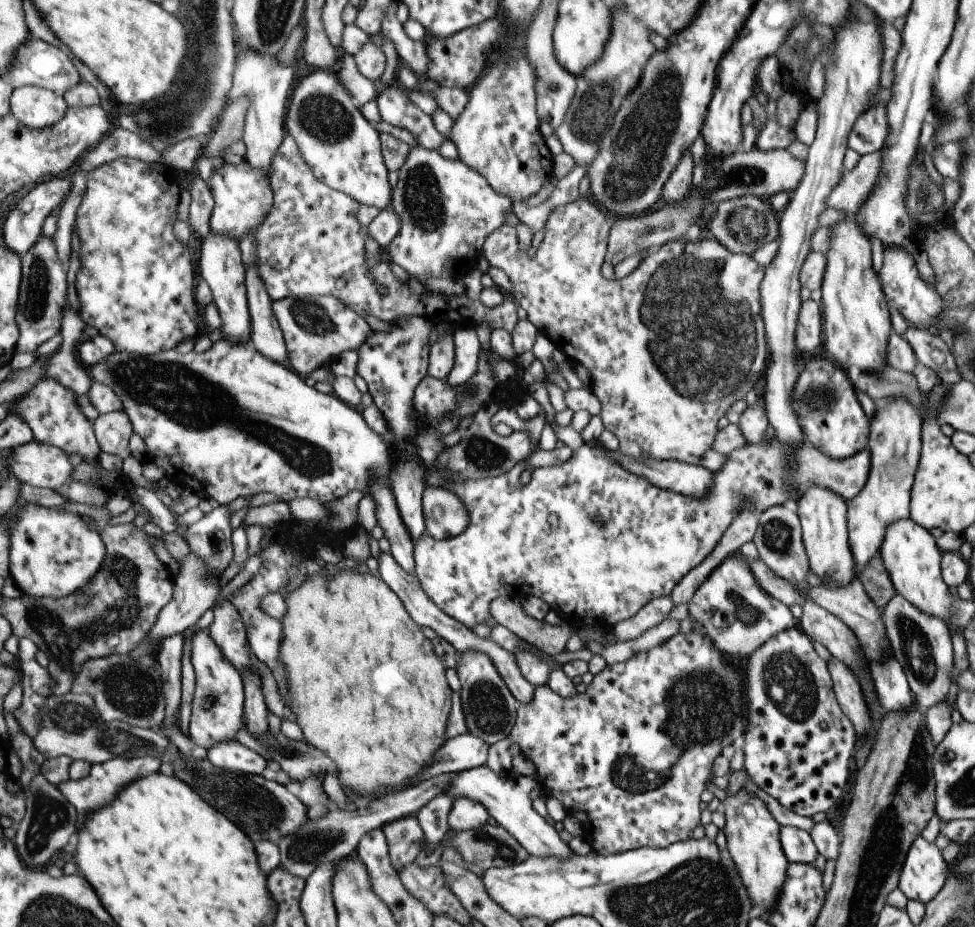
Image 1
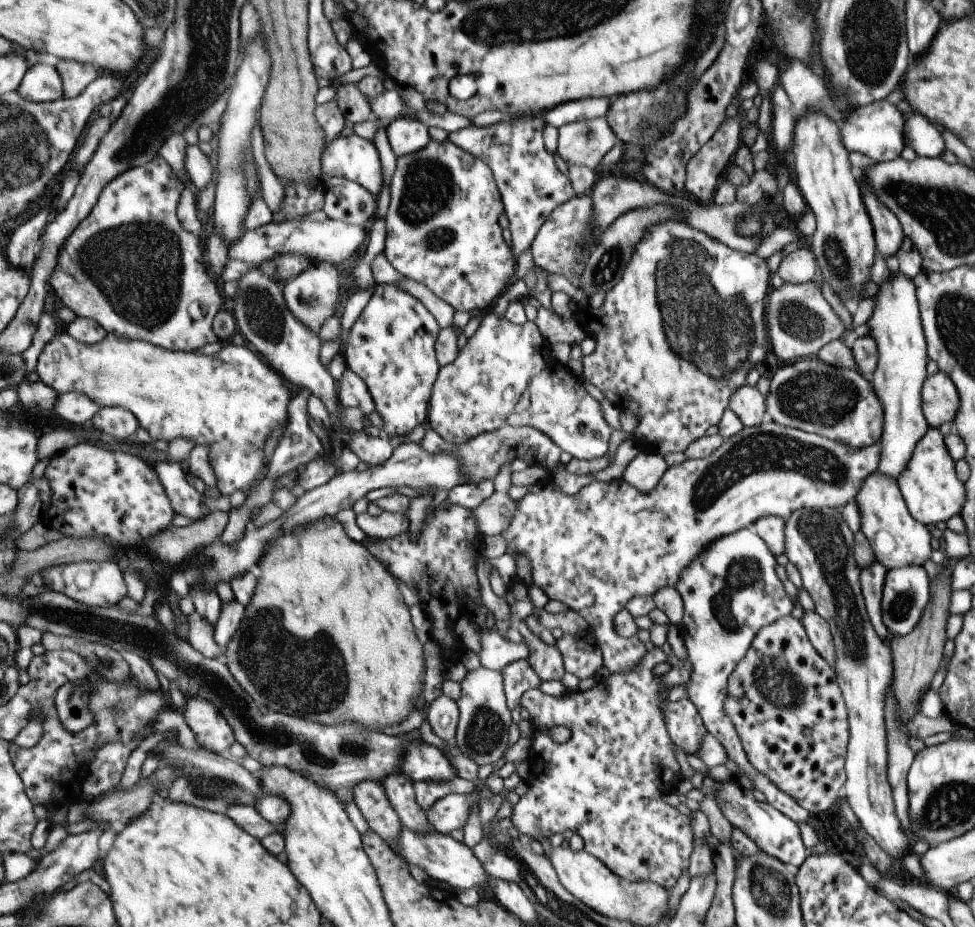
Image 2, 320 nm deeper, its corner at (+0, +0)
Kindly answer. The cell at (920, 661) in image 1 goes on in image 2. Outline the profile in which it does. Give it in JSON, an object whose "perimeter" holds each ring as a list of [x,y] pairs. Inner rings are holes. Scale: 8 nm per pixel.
{"perimeter":[[[905,565],[886,571],[880,600],[881,620],[889,636],[906,635],[920,619],[929,598],[929,583],[921,565]]]}

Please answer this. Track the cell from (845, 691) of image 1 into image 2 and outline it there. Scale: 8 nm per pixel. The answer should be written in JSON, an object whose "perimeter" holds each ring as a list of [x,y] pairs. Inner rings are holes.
{"perimeter":[[[814,610],[803,611],[800,619],[803,630],[821,658],[833,669],[834,644],[828,624],[824,618],[821,618]]]}

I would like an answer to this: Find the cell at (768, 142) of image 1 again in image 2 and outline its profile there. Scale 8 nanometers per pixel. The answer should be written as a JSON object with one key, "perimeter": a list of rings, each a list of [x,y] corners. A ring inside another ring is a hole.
{"perimeter":[[[883,99],[857,107],[839,124],[840,135],[848,152],[859,152],[876,162],[890,161],[899,157],[904,146],[902,114],[895,105]]]}

